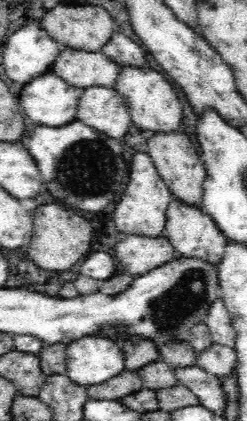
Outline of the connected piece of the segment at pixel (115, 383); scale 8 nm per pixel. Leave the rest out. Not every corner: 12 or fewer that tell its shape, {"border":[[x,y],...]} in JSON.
{"border":[[123,371],[87,386],[93,399],[115,399],[143,389],[141,376]]}

